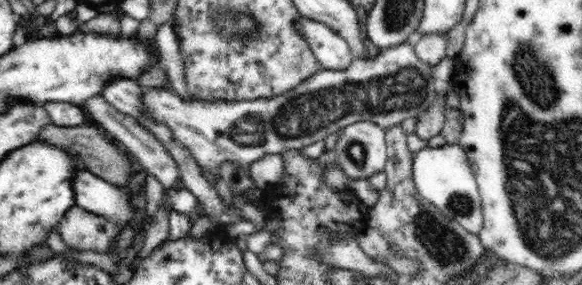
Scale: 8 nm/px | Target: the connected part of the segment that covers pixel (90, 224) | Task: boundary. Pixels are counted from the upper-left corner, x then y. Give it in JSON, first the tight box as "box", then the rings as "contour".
{"box":[55,205,122,252],"contour":[[[76,205],[68,209],[55,231],[72,250],[97,252],[108,252],[122,233],[112,219],[92,215]]]}

